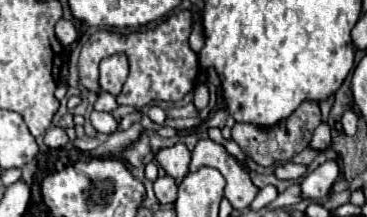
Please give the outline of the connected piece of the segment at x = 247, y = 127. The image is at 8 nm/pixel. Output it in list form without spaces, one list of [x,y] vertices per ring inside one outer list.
[[[304,101],[304,103],[300,103],[300,107],[294,113],[290,113],[288,119],[282,119],[274,127],[256,127],[256,125],[250,125],[250,123],[236,123],[232,127],[232,139],[258,165],[270,167],[270,165],[286,161],[286,159],[290,161],[294,155],[304,151],[308,147],[308,143],[312,141],[312,133],[320,125],[320,121],[322,121],[320,105],[316,101]]]

